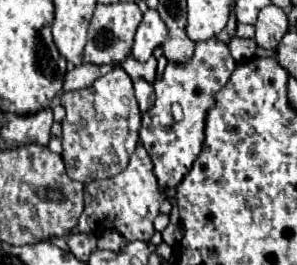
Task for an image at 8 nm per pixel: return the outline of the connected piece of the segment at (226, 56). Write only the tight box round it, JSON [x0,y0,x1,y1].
[140,39,236,193]

